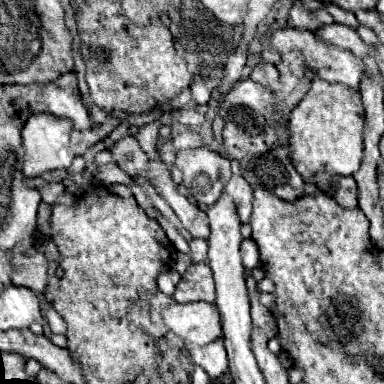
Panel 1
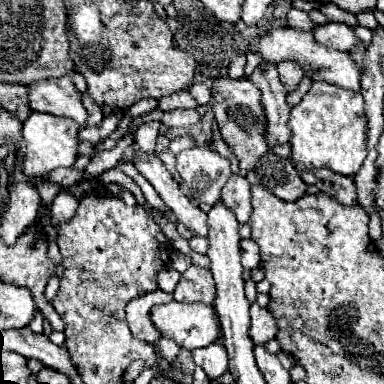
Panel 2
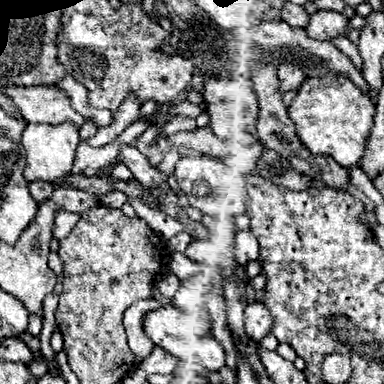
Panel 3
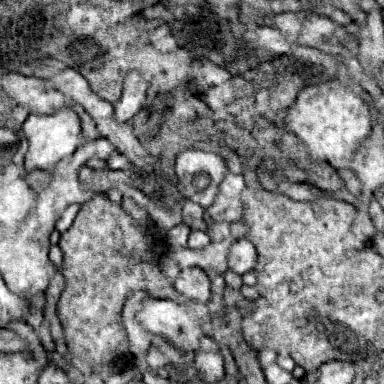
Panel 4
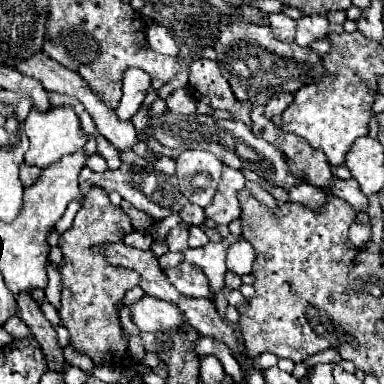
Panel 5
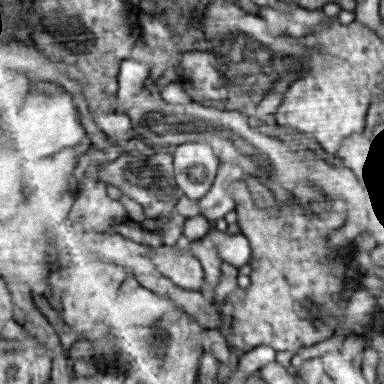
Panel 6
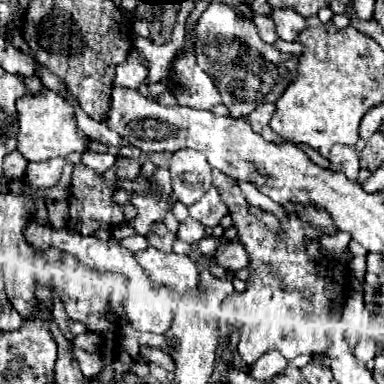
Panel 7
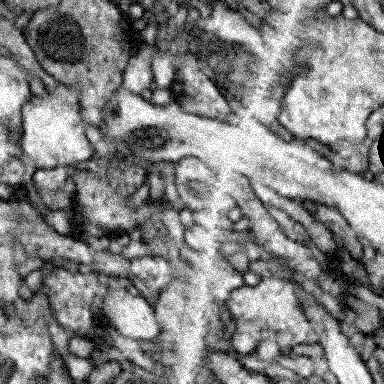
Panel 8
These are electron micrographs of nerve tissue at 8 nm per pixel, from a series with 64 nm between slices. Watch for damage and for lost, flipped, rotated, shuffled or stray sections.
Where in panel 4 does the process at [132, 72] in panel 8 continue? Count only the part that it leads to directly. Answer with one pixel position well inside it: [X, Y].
[134, 100]

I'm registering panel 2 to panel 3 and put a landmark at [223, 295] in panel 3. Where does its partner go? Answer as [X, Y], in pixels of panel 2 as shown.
[223, 303]

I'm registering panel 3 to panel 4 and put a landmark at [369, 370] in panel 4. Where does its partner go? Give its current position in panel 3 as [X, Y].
[370, 362]

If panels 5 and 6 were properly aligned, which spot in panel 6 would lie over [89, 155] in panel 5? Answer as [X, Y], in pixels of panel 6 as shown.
[86, 148]

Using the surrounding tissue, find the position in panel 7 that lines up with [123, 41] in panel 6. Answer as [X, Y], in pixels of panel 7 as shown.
[118, 47]

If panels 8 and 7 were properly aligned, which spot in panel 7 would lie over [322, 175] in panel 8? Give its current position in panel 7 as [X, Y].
[312, 181]

